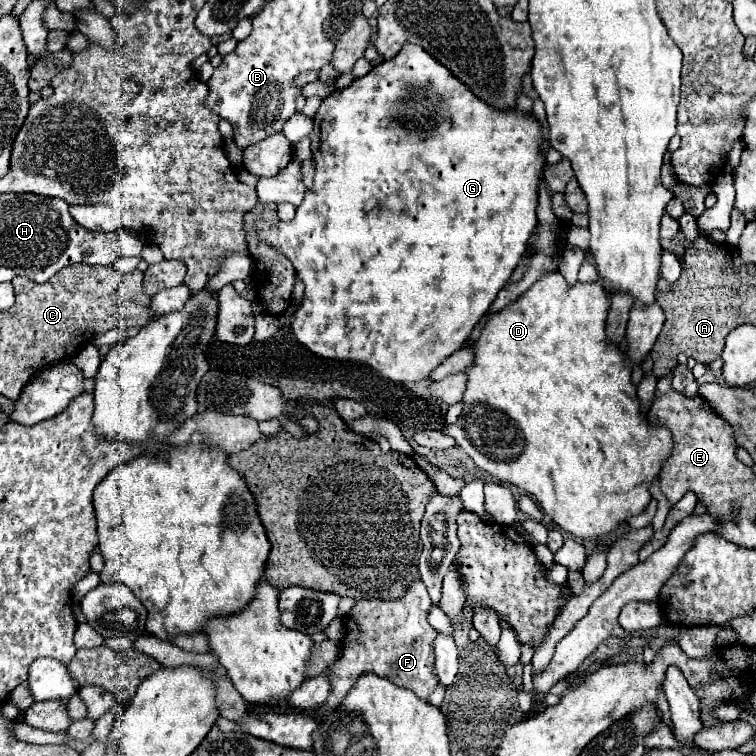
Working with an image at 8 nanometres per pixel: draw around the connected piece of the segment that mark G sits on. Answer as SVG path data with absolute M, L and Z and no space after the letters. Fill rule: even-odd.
M404 44L398 56L380 62L366 76L356 78L348 88L336 90L322 100L322 106L314 118L310 140L316 162L314 186L306 190L304 202L296 210L296 218L292 222L280 220L278 224L270 224L264 218L254 222L256 238L280 250L292 262L296 276L306 286L302 308L298 308L292 322L292 332L300 344L304 344L320 358L366 364L392 382L426 380L436 366L440 366L450 354L466 344L472 328L486 314L488 306L524 256L526 242L536 226L538 180L544 168L540 124L536 118L522 112L504 116L504 112L492 112L492 108L484 108L484 104L480 104L480 100L476 100L476 96L472 96L472 92L468 92L468 88L464 88L464 84L460 84L460 80L448 72L448 68L424 52L424 48L416 44Z

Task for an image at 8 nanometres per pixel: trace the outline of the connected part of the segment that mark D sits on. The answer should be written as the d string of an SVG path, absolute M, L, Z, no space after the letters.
M548 272L544 274L528 292L524 292L516 302L506 306L502 312L490 314L486 328L480 334L480 340L472 344L474 348L474 366L466 370L468 374L468 388L464 394L464 412L460 414L460 420L448 428L444 428L444 434L452 436L460 448L468 452L468 456L476 462L478 468L494 474L500 482L514 484L520 490L528 492L530 496L536 496L536 502L544 508L544 512L568 534L580 538L580 540L600 540L602 536L608 536L618 524L624 524L630 516L636 516L644 512L648 502L652 500L650 484L658 478L662 464L672 456L672 434L666 426L650 424L642 416L642 404L636 394L636 386L632 384L632 372L628 368L630 360L626 352L620 346L608 346L606 336L606 318L610 310L610 298L606 296L600 282L582 284L576 282L574 286L568 286L564 276L560 272Z

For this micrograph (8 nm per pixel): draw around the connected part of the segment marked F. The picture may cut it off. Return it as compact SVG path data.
M416 582L408 588L406 596L400 600L358 600L352 610L344 618L344 638L342 638L342 654L336 662L328 666L330 694L328 698L314 708L318 716L326 716L340 708L348 690L356 684L362 674L374 672L376 676L390 678L400 688L408 688L416 692L420 700L428 700L428 696L438 686L434 664L434 648L432 642L438 632L428 624L428 612L432 608L432 600L424 582Z

